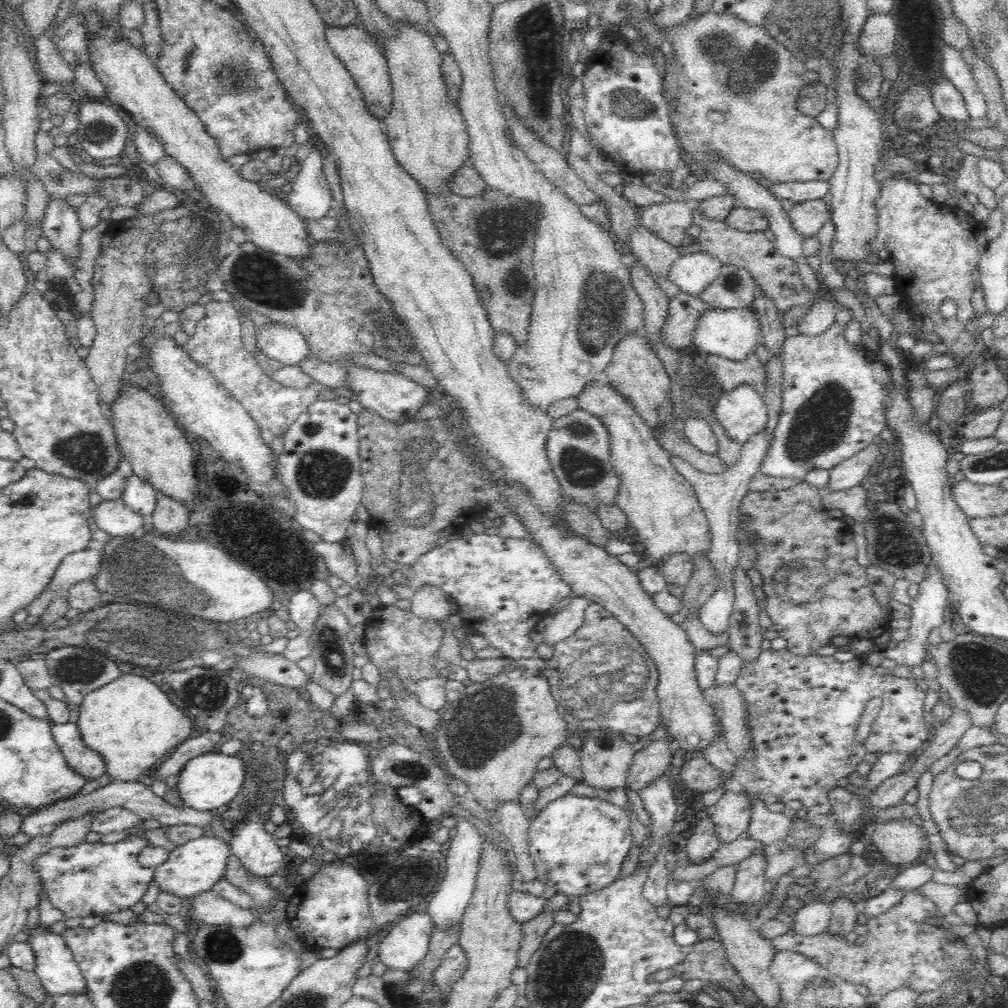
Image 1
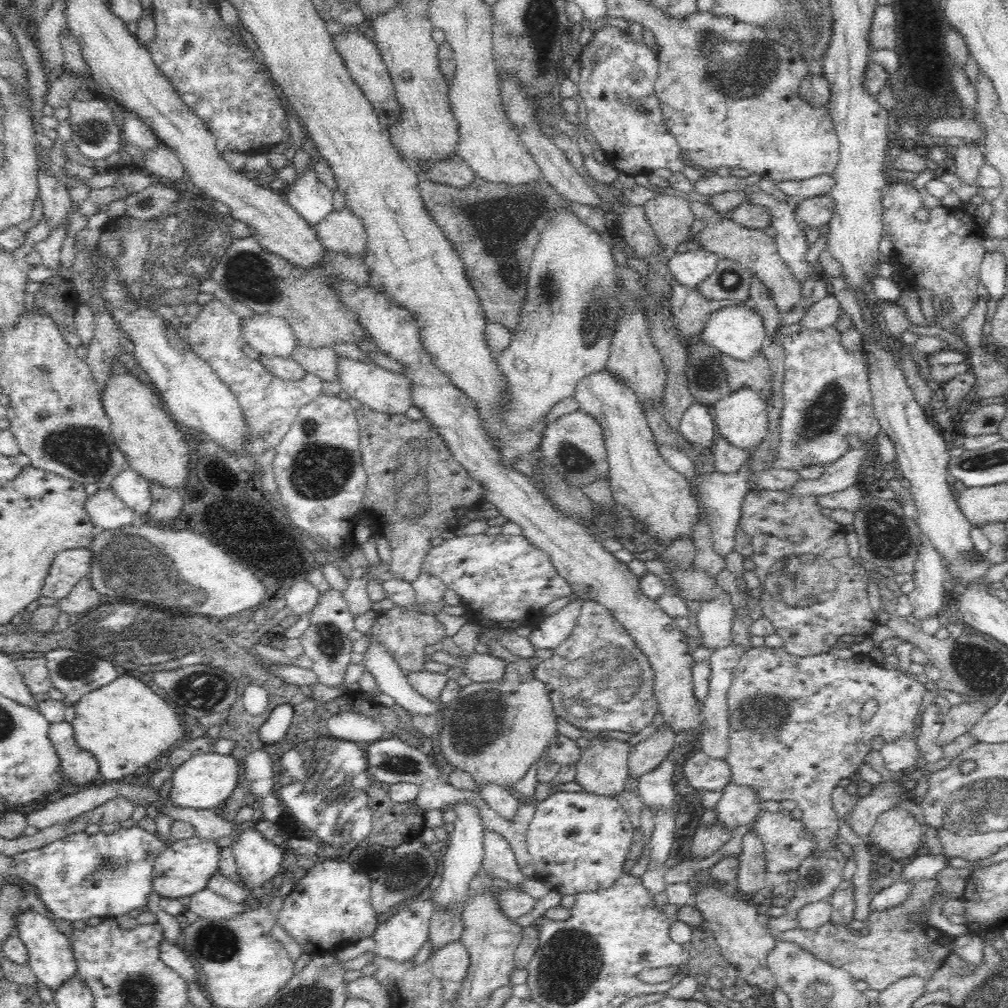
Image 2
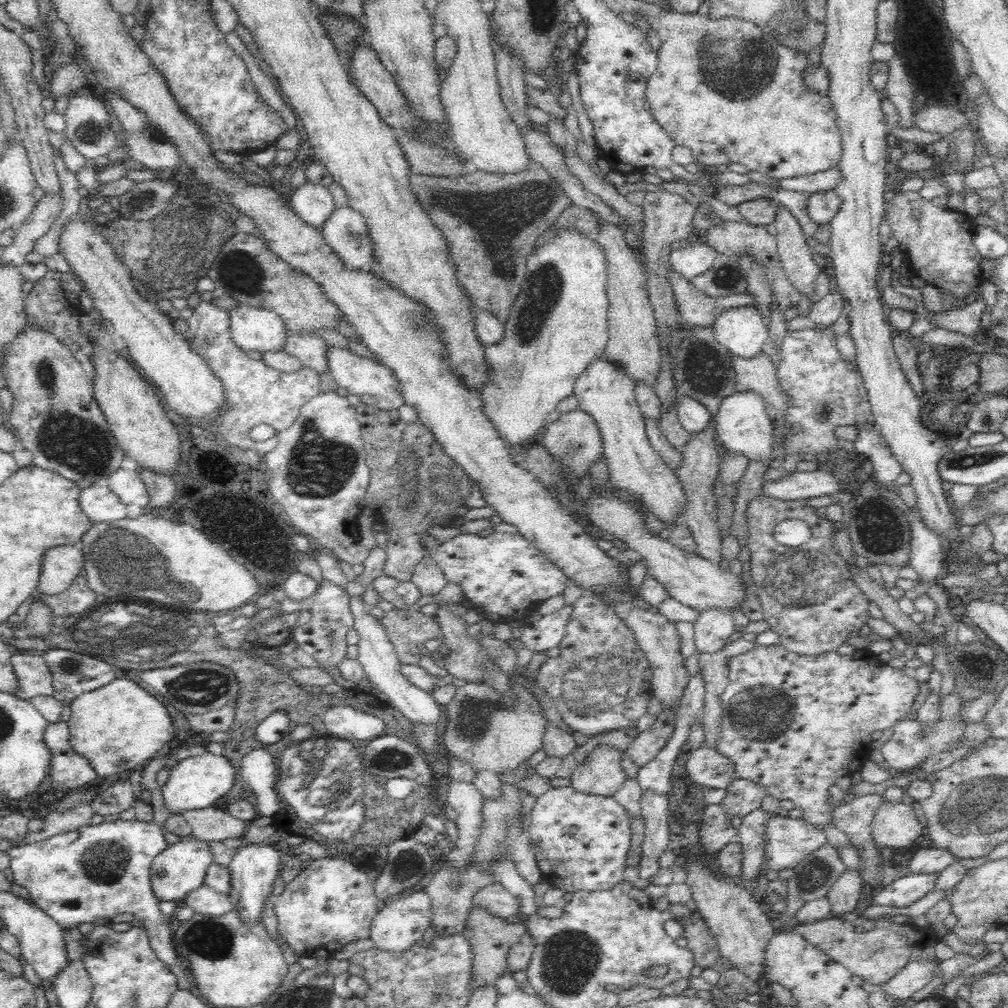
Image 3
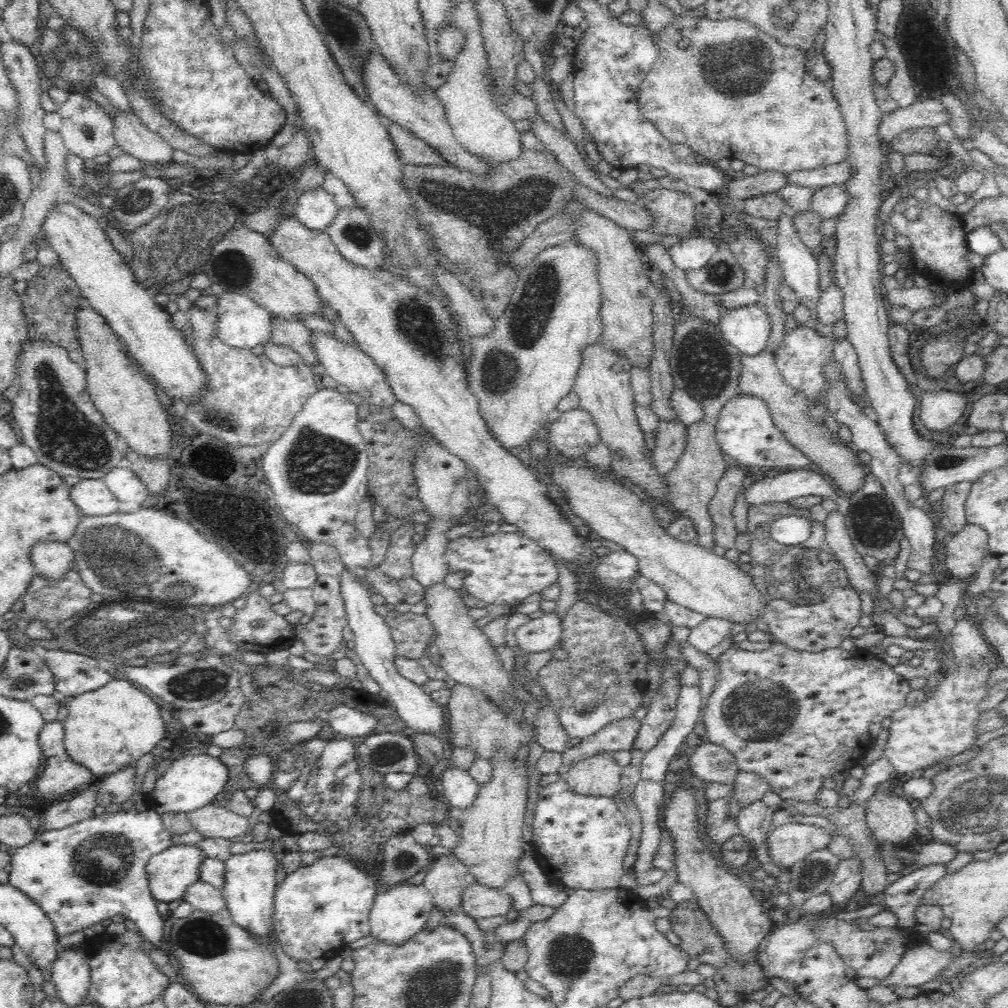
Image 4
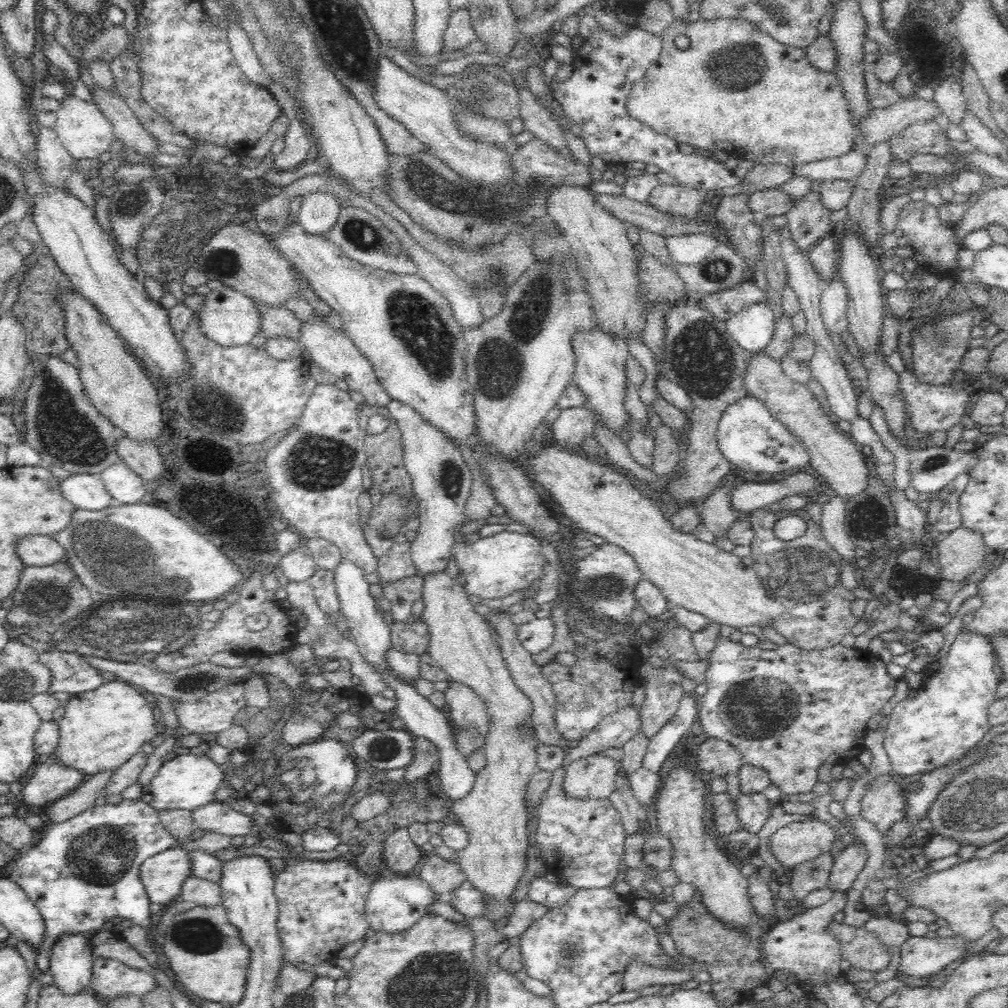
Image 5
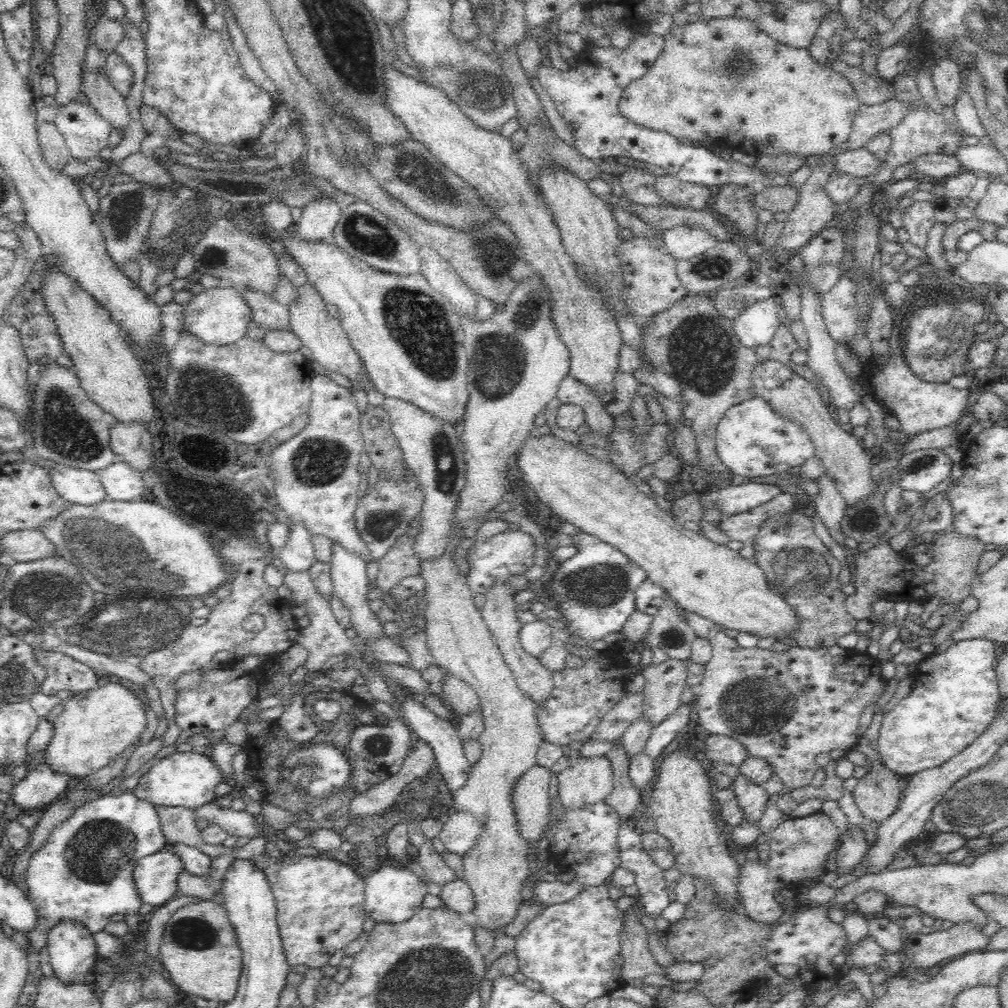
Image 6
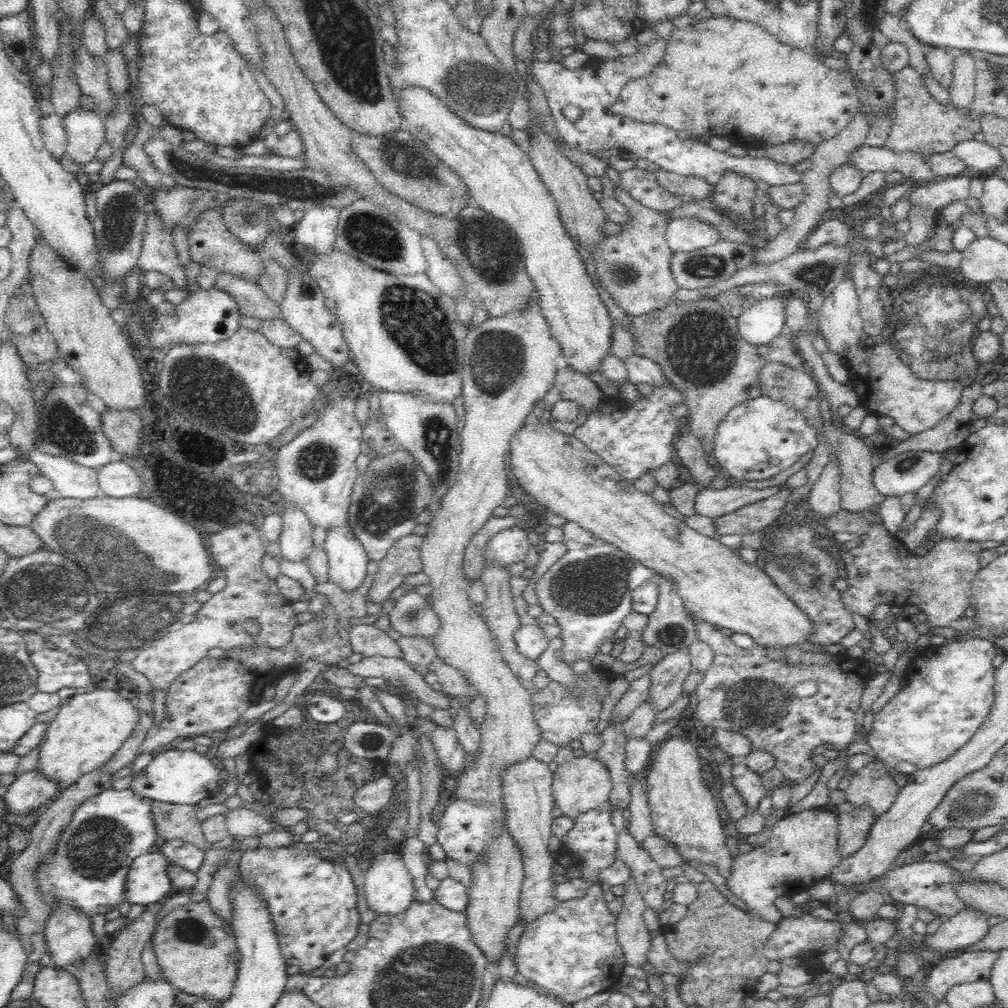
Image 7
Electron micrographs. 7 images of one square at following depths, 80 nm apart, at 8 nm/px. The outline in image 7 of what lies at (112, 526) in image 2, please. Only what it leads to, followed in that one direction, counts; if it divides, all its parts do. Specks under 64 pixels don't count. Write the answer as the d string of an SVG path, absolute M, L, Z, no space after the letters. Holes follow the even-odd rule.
M37 448L26 456L39 469L53 486L53 495L60 498L90 500L104 497L98 482L98 471L77 465L64 457L50 456Z

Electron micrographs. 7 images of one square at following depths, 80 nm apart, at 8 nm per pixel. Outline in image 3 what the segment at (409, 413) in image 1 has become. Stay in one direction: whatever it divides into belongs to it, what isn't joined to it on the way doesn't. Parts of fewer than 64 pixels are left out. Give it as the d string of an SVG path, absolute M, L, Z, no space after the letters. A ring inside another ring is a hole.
M330 348L327 352L329 362L329 374L340 388L346 388L348 394L354 395L372 408L386 411L398 411L401 406L406 405L401 393L401 386L396 375L380 363L361 357L349 350Z

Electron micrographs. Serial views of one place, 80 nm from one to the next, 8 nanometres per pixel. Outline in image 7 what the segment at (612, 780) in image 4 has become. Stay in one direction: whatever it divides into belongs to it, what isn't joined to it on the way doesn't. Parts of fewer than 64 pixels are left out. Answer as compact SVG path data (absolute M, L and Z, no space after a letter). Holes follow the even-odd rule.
M578 753L572 760L561 764L553 774L553 797L556 806L568 818L608 803L613 784L608 767L595 756Z

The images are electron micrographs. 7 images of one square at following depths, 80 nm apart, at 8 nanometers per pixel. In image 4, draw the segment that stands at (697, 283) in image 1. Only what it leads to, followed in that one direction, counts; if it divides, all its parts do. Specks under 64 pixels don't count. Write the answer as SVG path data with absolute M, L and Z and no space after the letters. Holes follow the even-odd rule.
M699 235L688 237L667 251L674 266L685 273L689 273L704 268L719 248L712 240L712 236Z

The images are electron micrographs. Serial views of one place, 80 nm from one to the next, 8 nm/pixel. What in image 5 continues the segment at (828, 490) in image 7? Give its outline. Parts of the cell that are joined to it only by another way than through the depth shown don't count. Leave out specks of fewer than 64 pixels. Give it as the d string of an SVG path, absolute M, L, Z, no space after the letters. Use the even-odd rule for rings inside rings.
M834 492L828 493L830 493L830 501L822 505L821 531L829 548L834 550L841 559L848 561L850 567L854 569L860 587L863 587L862 580L859 579L861 569L857 566L856 545L849 538L845 527L846 499Z

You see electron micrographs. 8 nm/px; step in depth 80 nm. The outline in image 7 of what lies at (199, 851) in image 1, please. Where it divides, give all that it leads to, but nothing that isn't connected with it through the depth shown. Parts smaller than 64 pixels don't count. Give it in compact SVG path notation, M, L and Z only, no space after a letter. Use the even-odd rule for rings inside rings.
M160 852L143 854L127 874L127 900L131 904L154 904L172 894L173 882L169 870L173 862Z

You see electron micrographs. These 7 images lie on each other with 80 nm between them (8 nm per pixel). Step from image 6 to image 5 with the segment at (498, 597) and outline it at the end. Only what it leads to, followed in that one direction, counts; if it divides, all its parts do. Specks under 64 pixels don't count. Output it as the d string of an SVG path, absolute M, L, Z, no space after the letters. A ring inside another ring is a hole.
M498 614L492 618L488 624L493 624L498 633L497 644L501 648L501 655L504 657L505 665L512 675L513 682L516 687L531 701L532 712L531 718L535 728L535 740L538 743L561 748L562 750L568 749L568 739L559 732L556 718L555 707L558 706L556 698L552 693L552 686L550 682L546 681L544 674L540 673L540 667L532 661L532 655L528 652L517 639L517 628L512 624L512 620L508 614Z

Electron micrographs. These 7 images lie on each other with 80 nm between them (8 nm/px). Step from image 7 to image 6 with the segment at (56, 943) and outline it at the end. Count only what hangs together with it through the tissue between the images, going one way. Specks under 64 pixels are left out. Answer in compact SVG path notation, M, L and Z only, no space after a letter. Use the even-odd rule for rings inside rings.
M59 922L48 935L47 953L54 976L62 983L86 983L98 959L93 934L82 924Z

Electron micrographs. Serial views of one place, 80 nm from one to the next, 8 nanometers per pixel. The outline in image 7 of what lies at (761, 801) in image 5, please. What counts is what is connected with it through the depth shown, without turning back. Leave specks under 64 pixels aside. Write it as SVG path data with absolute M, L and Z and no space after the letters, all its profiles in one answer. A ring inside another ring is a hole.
M736 765L732 769L732 784L736 791L740 793L742 801L746 803L748 812L758 811L760 800L768 796L768 790L762 784L762 778L758 774L746 769L746 765Z

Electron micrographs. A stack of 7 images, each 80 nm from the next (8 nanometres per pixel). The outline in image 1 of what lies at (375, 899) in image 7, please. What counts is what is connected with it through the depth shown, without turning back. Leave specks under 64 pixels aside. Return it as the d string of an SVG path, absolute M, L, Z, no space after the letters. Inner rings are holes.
M427 912L408 913L388 931L388 936L377 944L382 964L394 971L410 973L426 956L433 931L430 915Z

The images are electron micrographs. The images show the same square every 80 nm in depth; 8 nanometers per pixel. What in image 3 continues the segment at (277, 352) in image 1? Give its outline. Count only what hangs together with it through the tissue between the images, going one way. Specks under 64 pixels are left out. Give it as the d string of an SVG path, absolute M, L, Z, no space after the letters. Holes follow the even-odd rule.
M241 304L228 310L231 335L242 351L277 353L286 350L287 328L275 312Z

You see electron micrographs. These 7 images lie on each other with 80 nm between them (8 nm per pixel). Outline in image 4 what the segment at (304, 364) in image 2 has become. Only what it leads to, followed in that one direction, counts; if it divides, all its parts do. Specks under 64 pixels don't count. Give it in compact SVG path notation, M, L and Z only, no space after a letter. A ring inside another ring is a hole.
M278 316L272 319L272 343L286 346L298 354L301 363L308 366L319 364L314 349L313 332L300 321L288 321Z

